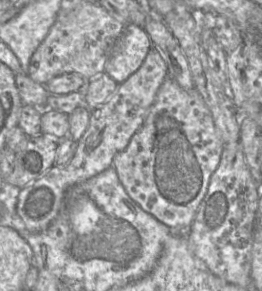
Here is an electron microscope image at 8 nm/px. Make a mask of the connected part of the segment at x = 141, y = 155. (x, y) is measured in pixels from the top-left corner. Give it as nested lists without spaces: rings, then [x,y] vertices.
[[[167,76],[143,124],[133,135],[127,147],[115,156],[113,167],[127,194],[145,212],[172,231],[187,231],[206,195],[210,178],[220,163],[223,149],[224,143],[200,93],[195,88],[183,89],[175,80]]]

